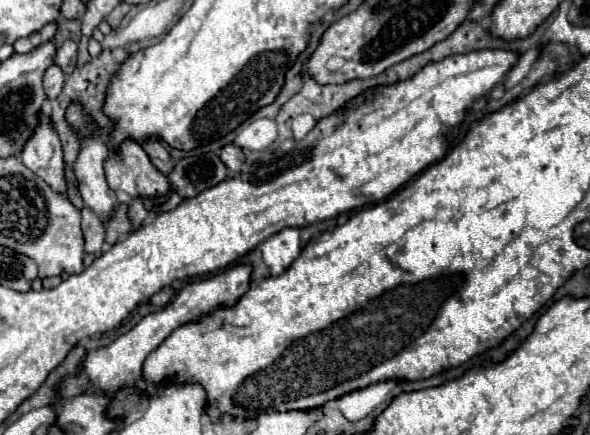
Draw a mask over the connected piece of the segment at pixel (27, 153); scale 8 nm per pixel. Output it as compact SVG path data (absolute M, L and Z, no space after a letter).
M40 118L40 126L26 142L22 152L22 164L38 174L54 192L66 194L62 146L56 130L46 118Z

